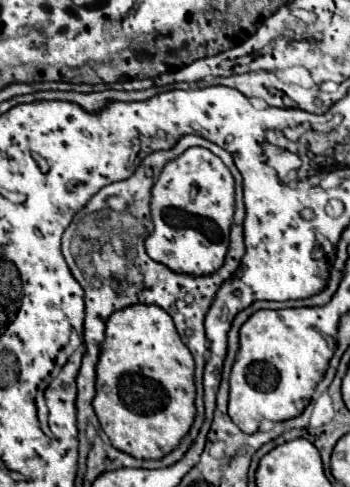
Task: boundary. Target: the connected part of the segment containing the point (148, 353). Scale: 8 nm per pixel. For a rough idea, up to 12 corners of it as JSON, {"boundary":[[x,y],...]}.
{"boundary":[[153,304],[113,312],[93,408],[141,460],[195,418],[193,356]]}

